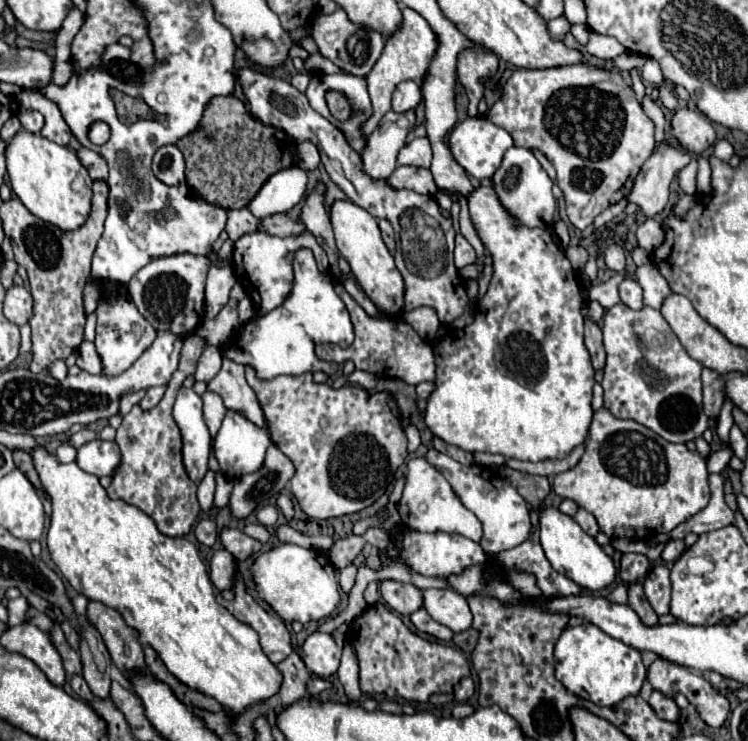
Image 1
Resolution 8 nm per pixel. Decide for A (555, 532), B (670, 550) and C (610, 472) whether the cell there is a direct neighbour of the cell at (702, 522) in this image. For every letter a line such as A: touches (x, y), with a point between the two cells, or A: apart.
A: apart
B: touches (675, 538)
C: touches (690, 516)

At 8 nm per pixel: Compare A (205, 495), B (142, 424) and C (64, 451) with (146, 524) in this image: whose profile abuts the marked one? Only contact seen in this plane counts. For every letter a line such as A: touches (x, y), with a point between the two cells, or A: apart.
A: apart
B: touches (143, 512)
C: touches (60, 462)

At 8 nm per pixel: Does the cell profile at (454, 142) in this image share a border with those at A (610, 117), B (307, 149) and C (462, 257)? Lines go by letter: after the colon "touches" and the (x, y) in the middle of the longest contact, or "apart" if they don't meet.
A: touches (502, 127)
B: apart
C: apart

